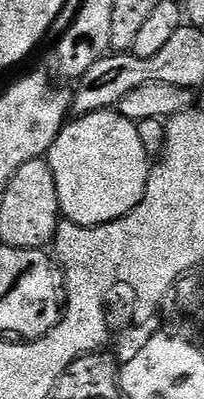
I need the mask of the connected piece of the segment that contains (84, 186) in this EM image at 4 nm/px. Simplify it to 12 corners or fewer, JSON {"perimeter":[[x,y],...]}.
{"perimeter":[[119,110],[65,123],[46,158],[61,216],[135,209],[150,156]]}

